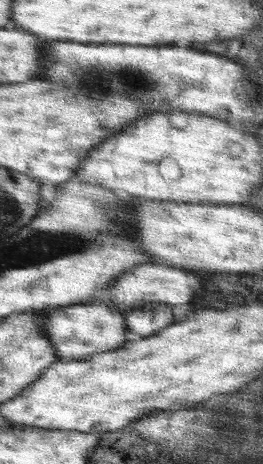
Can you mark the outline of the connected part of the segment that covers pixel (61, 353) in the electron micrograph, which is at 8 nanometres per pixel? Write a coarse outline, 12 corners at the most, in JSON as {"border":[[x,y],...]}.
{"border":[[87,303],[39,310],[58,359],[127,342],[126,312]]}

